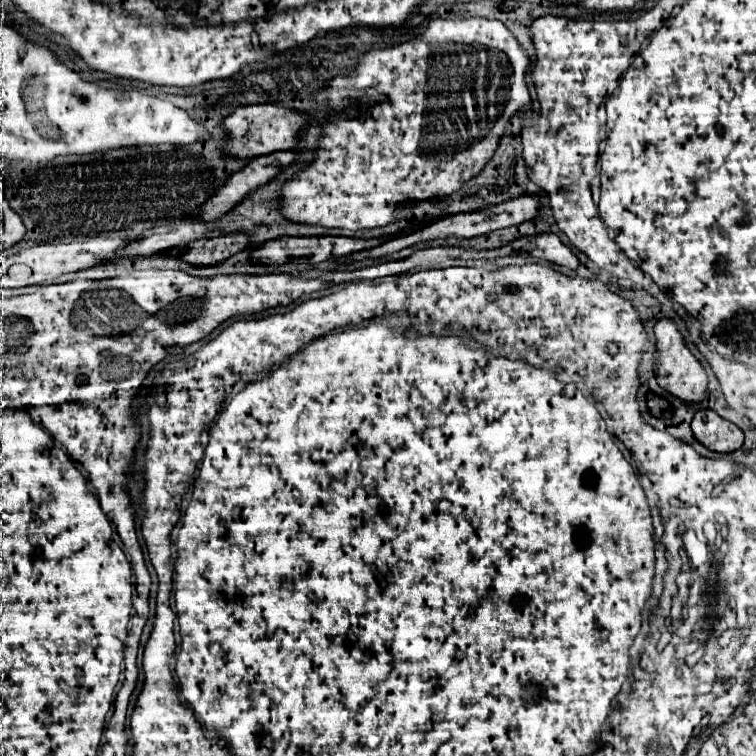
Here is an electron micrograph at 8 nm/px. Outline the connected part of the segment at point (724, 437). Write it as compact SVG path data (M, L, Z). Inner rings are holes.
M699 409L691 423L693 435L711 451L729 453L743 445L743 431L717 415L713 409Z

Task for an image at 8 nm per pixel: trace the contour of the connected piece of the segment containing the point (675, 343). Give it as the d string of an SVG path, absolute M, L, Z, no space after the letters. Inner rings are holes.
M667 317L659 319L655 323L655 339L657 339L657 365L655 365L657 383L665 391L673 393L675 397L679 397L683 401L689 401L689 403L701 401L705 397L705 389L707 389L707 375L705 375L705 369L699 363L699 359L685 345L685 339L679 333L675 321L667 319Z

